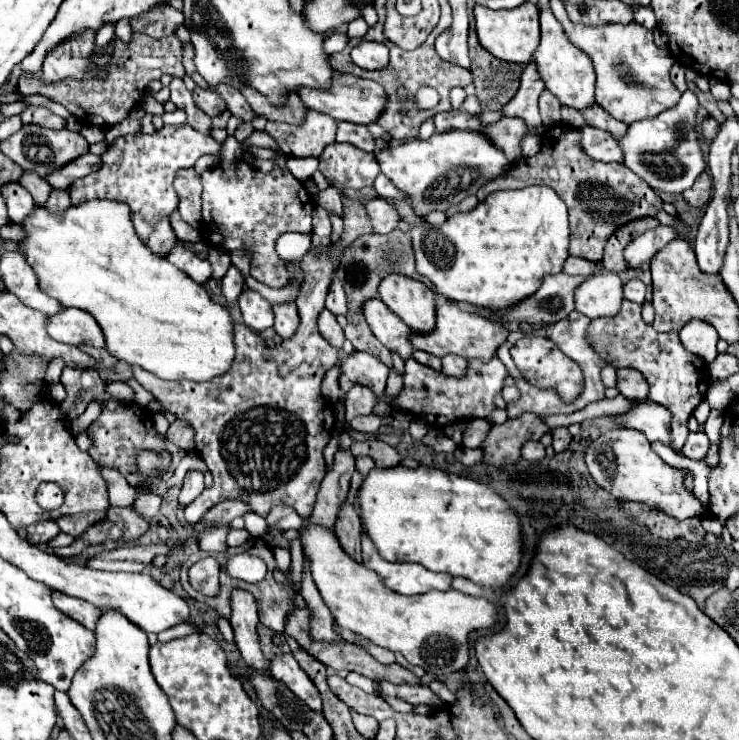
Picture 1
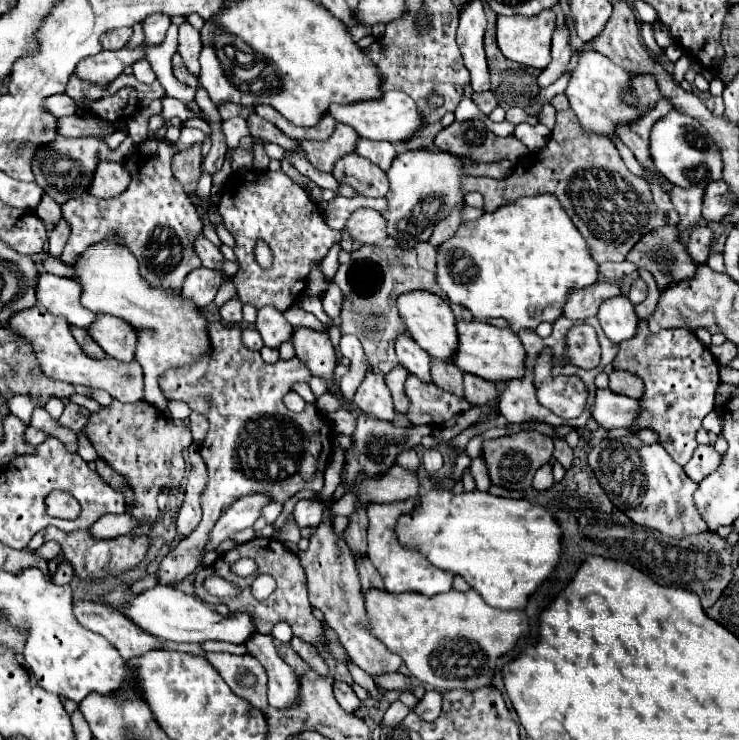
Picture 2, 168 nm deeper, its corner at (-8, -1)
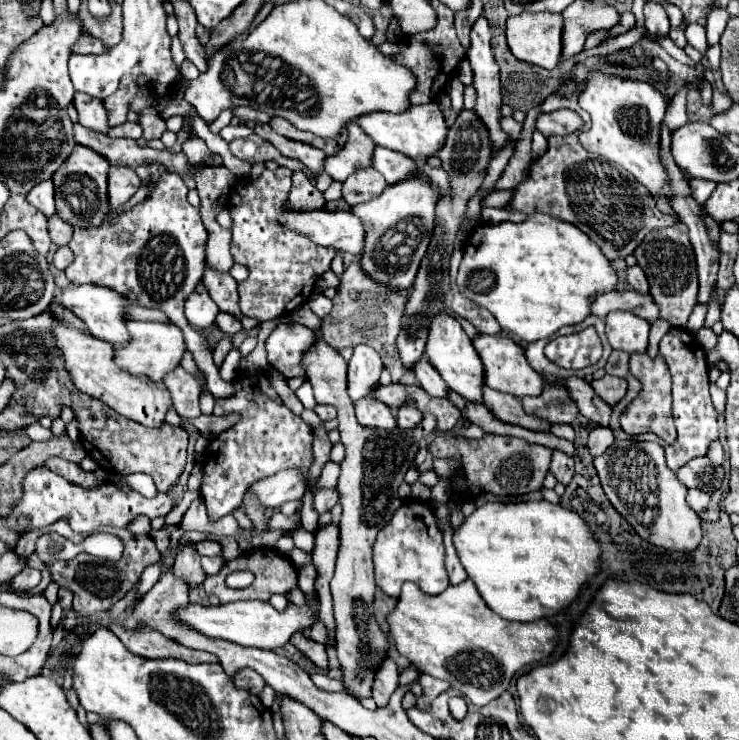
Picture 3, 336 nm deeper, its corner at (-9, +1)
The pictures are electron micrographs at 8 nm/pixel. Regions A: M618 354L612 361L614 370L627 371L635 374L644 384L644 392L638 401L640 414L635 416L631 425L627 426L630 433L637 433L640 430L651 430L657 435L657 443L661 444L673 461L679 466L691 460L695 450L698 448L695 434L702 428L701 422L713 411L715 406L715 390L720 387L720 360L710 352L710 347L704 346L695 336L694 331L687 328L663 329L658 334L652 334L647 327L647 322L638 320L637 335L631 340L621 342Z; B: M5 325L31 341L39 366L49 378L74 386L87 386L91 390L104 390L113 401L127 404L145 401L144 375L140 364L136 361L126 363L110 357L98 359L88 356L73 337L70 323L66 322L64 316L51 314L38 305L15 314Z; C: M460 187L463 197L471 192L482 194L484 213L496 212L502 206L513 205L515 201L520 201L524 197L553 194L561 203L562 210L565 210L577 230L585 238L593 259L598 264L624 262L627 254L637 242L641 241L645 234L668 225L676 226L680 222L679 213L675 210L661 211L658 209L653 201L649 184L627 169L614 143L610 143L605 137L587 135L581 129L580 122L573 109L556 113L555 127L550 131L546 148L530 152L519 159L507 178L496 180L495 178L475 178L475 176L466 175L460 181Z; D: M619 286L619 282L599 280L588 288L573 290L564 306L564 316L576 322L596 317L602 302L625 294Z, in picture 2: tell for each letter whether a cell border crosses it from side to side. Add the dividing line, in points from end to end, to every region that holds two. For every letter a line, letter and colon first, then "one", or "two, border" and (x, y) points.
A: one
B: one
C: one
D: one

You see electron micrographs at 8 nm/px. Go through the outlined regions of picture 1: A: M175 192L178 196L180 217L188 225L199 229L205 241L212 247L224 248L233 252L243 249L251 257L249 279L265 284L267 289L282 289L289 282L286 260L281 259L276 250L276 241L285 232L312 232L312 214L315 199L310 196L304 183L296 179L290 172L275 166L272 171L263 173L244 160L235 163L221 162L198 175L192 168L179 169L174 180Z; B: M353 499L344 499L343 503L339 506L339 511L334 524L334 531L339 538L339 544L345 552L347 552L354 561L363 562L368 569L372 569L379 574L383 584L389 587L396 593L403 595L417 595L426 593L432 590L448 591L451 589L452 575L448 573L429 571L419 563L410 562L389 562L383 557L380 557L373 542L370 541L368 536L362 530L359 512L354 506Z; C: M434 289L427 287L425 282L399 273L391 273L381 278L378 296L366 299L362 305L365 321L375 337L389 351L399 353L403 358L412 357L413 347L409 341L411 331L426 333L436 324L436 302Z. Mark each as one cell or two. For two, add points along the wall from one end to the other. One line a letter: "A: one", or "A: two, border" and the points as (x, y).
A: two, border (200, 175), (201, 223), (199, 228)
B: two, border (362, 531), (361, 546), (362, 561)
C: two, border (378, 295), (382, 302), (411, 330)

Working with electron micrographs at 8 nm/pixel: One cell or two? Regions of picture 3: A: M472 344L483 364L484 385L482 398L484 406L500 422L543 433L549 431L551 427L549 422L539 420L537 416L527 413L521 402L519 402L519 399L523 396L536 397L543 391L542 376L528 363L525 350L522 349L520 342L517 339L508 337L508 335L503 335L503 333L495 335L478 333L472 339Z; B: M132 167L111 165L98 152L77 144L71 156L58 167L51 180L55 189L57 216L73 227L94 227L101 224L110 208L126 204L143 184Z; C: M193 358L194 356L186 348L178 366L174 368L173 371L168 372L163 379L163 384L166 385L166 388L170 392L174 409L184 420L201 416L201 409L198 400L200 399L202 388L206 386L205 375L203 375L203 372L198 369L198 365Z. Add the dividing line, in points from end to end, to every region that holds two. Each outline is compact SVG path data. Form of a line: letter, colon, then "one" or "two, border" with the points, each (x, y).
A: two, border (484, 385), (492, 387), (497, 391), (514, 395), (518, 399)
B: two, border (111, 165), (108, 168), (106, 179), (107, 199), (110, 207)
C: two, border (179, 364), (193, 375), (197, 376), (197, 373), (200, 371)

